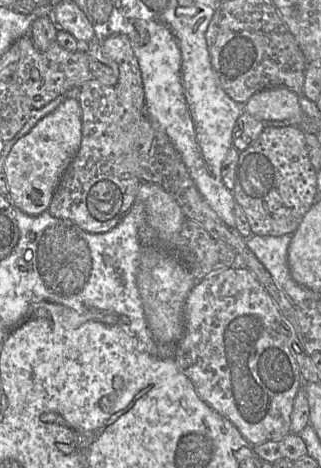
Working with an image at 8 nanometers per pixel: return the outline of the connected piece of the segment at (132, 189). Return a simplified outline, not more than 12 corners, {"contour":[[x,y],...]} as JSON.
{"contour":[[126,35],[102,42],[118,82],[79,92],[81,145],[48,209],[92,234],[137,201],[147,118]]}

